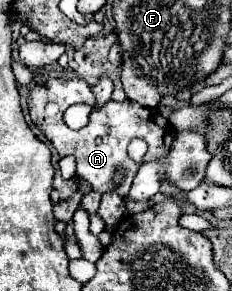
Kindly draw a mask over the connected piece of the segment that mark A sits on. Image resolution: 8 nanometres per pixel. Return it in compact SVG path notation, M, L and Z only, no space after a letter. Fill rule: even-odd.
M50 78L30 90L28 106L30 106L30 118L40 128L40 132L54 144L60 158L62 156L74 156L76 158L76 174L82 176L92 190L106 194L110 190L116 190L120 196L128 194L128 188L138 172L138 164L128 158L126 146L132 138L144 138L148 142L146 162L154 162L158 158L166 158L172 144L172 124L158 114L158 110L146 110L144 106L138 106L136 102L108 102L100 110L90 112L90 120L84 128L72 130L64 124L62 114L68 106L74 102L94 106L94 94L90 86L80 78ZM122 172L122 182L116 184L114 176Z

